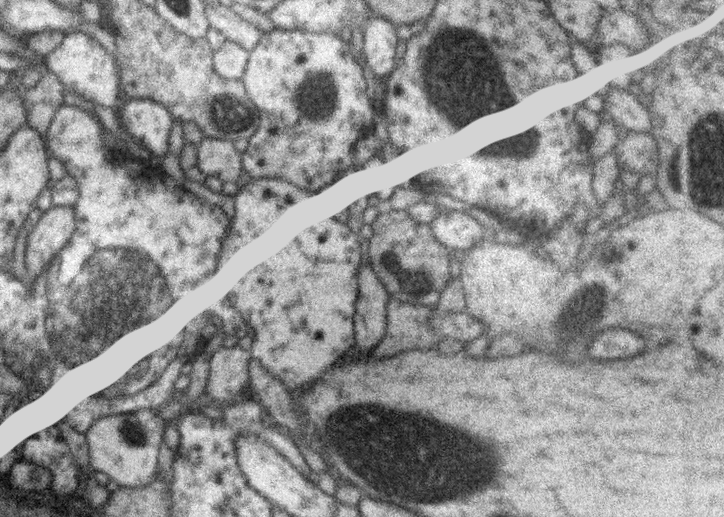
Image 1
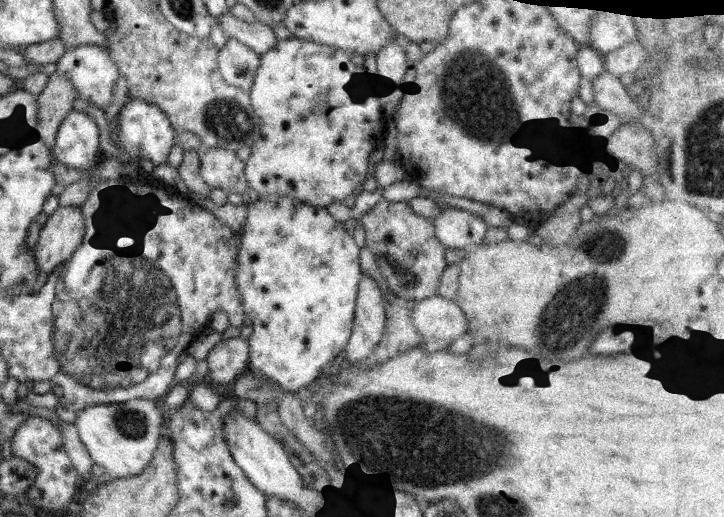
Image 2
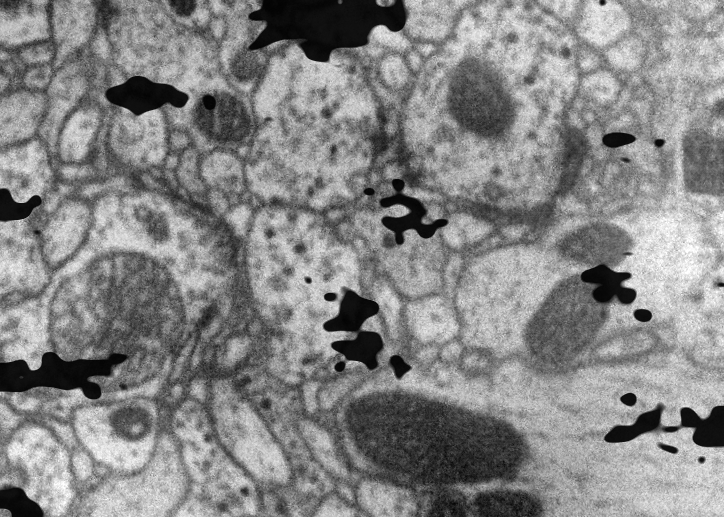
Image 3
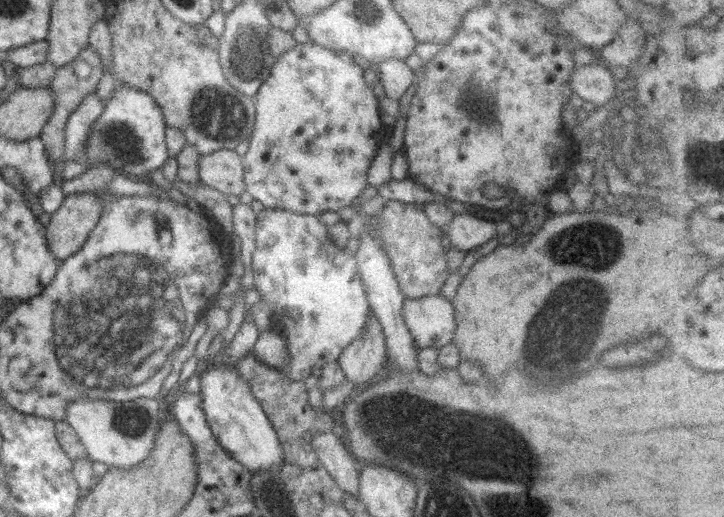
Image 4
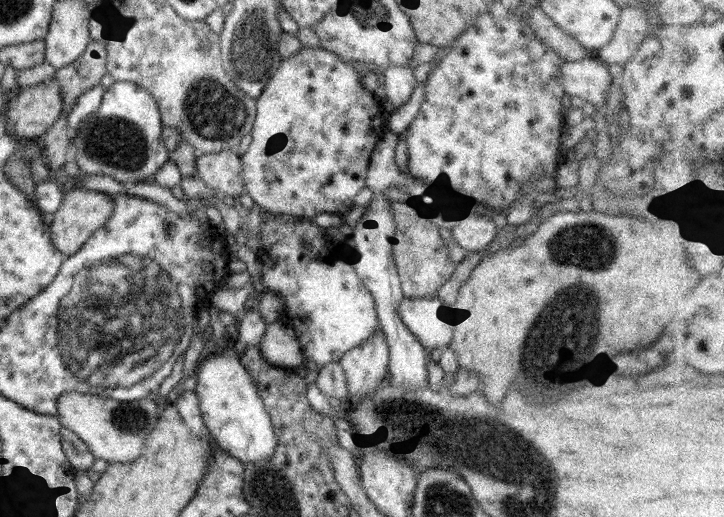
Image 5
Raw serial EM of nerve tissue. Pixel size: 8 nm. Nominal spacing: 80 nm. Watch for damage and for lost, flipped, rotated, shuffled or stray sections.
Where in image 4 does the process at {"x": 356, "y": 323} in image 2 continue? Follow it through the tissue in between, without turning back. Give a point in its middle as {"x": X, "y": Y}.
{"x": 360, "y": 362}

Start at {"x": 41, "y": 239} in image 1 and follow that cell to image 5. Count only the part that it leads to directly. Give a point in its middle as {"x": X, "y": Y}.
{"x": 81, "y": 212}

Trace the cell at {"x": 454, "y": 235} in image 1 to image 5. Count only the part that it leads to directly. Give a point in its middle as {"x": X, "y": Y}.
{"x": 473, "y": 233}

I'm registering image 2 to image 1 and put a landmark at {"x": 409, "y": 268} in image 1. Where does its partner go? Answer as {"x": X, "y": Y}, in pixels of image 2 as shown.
{"x": 406, "y": 262}

